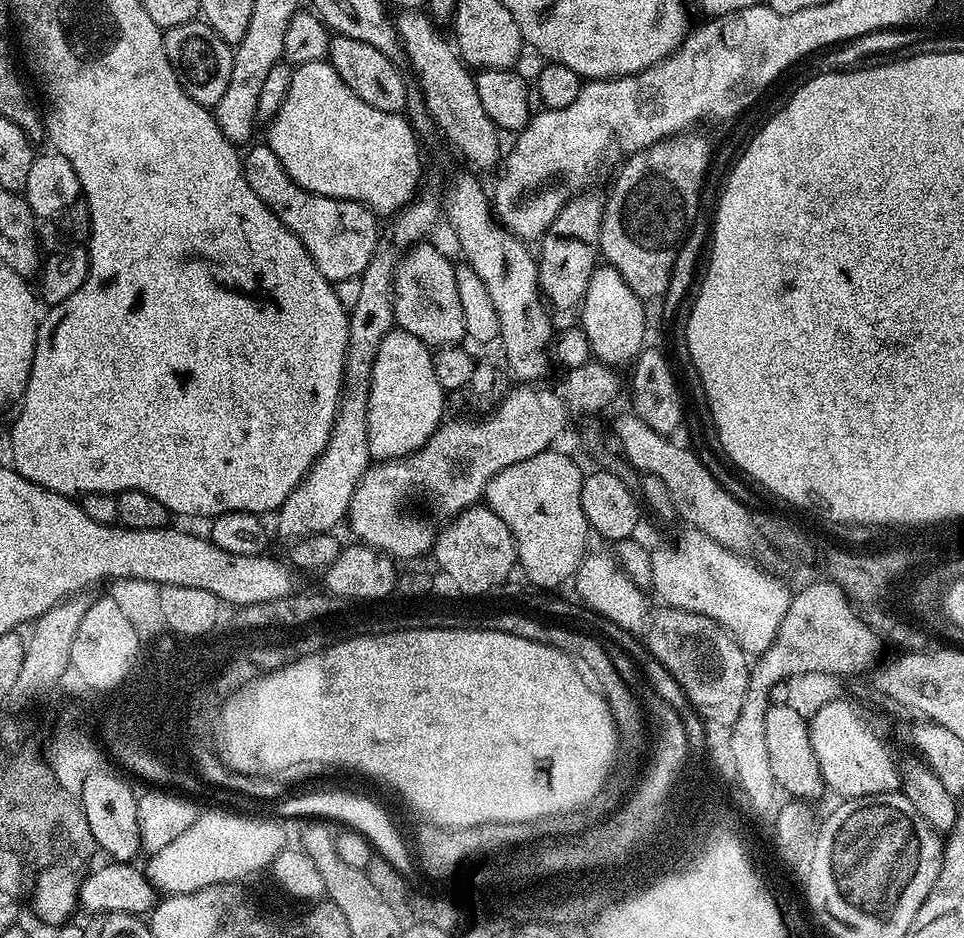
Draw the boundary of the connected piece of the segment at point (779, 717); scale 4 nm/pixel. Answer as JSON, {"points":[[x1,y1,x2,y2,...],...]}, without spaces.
{"points":[[771,703,766,710,766,747,770,757,771,773,775,787,785,788,789,797,805,802,815,801,815,796,825,795,822,770,818,766,818,758,814,758,814,746,810,746,808,720,787,704]]}

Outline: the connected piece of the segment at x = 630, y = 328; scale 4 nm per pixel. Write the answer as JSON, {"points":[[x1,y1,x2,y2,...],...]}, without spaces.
{"points":[[597,266,590,278,590,286,586,290,582,303,579,305,579,327,584,329,586,338,592,347,592,355,601,364,619,366,631,365,636,357,644,351,644,331,648,324,644,321,645,301,626,286,626,278,618,274,611,266]]}

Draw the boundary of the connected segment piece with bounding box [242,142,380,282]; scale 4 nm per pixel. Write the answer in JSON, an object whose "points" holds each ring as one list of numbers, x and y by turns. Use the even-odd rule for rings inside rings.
{"points":[[267,143,255,144,242,156,244,177,250,190,254,190,254,194,266,202,270,211,296,235,302,246,306,246,327,280,355,280,363,276,366,266,378,252,376,243,380,240,380,228,376,225,376,213,356,200,335,200,307,192,290,178,290,174,286,174,282,162,278,162,278,154,274,154]]}

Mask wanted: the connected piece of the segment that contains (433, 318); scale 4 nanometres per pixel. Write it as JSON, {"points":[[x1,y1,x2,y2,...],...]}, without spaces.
{"points":[[421,242,403,253,404,261,394,268,392,282,392,301,396,315,395,327,401,332,414,334,418,338,439,350,456,346,465,339,464,311,458,298,455,263,451,264,432,242]]}

